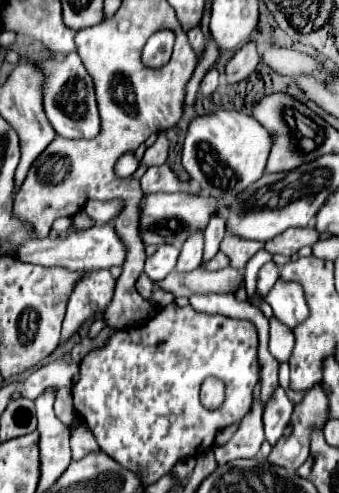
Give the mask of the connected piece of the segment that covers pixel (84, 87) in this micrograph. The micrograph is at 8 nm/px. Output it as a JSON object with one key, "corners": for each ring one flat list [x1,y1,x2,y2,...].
{"corners":[[73,52,69,56,49,56,43,62,43,72,47,76,43,90,43,106,47,118,55,132,65,138,95,138,99,134,99,112,95,100,93,78,85,70,81,58]]}

